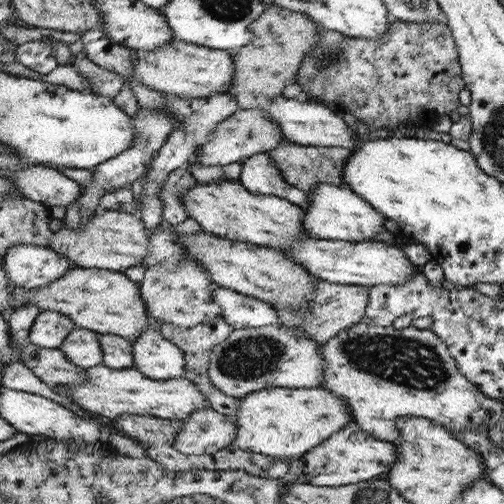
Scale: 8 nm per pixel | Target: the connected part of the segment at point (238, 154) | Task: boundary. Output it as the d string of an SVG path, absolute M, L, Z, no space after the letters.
M238 109L237 114L230 115L230 118L218 126L210 142L202 143L202 146L198 147L197 154L194 154L190 161L200 164L203 168L242 162L252 155L274 150L284 140L285 134L282 133L282 128L274 120L270 120L265 109Z

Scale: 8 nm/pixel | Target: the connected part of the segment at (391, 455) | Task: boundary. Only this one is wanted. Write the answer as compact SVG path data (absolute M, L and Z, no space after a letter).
M355 423L342 429L302 457L305 482L322 487L345 487L349 484L381 478L397 461L396 446L369 436Z

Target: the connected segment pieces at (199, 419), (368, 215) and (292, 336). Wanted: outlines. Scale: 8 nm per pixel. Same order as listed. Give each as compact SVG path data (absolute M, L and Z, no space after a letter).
M210 407L198 409L198 411L194 411L194 414L190 414L189 418L182 420L182 427L178 429L172 446L182 455L202 456L210 456L226 447L231 448L230 444L237 437L237 425L234 425L234 419L236 419L234 416L216 412Z
M318 183L318 186L309 192L309 196L312 199L308 206L304 206L306 210L304 228L312 238L360 242L378 240L377 233L382 230L388 231L385 228L386 218L382 216L382 212L378 212L368 200L346 186Z
M277 324L258 328L234 329L220 344L212 349L208 376L212 384L226 396L242 398L254 391L270 387L280 388L314 388L320 387L325 378L326 360L322 356L321 345L306 336L302 328L284 328Z

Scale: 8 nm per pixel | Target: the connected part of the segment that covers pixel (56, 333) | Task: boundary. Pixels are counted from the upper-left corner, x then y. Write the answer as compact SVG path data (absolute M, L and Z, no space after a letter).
M42 311L30 327L29 342L40 348L58 349L76 326L64 313Z

